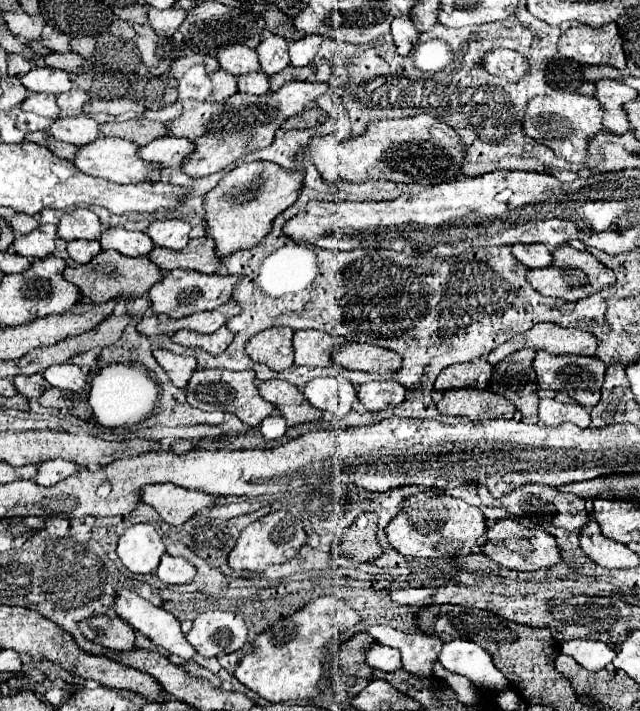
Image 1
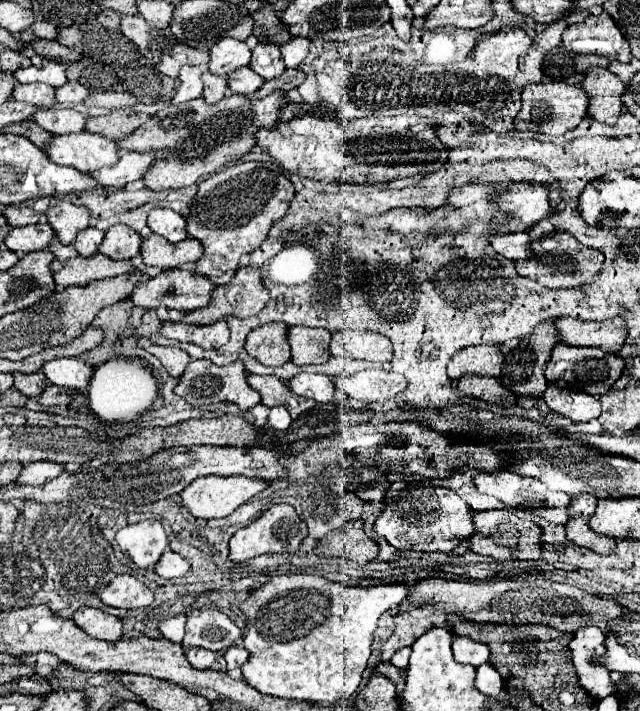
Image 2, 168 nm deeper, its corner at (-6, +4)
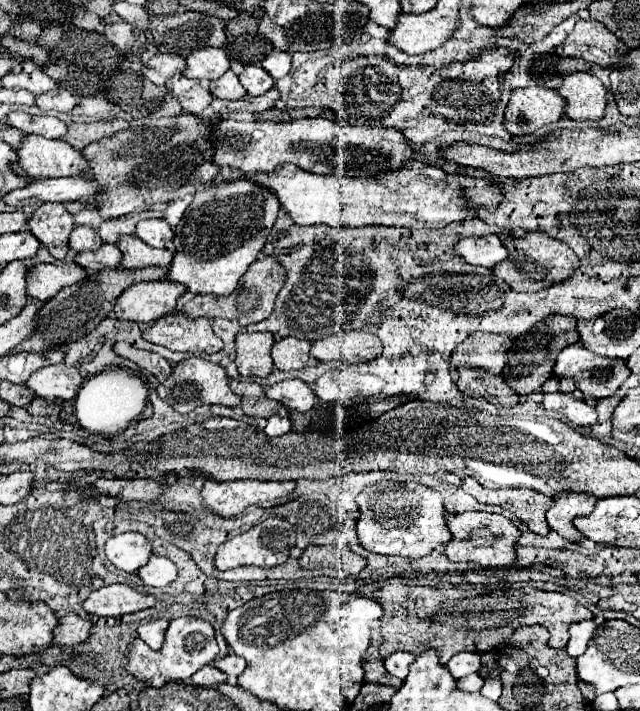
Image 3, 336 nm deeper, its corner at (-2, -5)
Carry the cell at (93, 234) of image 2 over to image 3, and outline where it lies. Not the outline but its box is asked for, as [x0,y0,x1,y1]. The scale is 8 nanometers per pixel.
[70,226,102,252]

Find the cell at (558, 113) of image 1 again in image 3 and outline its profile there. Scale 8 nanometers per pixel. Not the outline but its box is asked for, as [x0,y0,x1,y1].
[504,86,564,134]

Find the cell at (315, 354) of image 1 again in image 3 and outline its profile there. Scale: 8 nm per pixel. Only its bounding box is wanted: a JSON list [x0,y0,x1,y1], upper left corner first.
[272,336,318,370]

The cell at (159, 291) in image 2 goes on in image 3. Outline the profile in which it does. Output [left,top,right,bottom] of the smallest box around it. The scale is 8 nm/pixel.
[114,280,184,322]

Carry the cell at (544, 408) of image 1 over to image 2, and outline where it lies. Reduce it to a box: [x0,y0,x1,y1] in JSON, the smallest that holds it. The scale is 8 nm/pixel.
[542,385,600,423]

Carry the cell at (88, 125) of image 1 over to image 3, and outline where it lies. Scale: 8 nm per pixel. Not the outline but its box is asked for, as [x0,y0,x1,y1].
[6,112,66,138]

